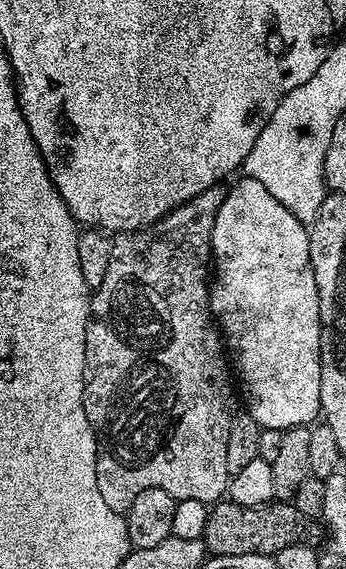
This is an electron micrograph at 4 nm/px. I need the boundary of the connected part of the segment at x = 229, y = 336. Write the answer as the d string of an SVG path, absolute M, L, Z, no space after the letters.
M247 177L235 180L236 184L225 190L224 200L218 209L218 217L214 219L212 230L212 257L214 260L214 278L210 283L208 300L212 306L212 318L216 320L222 338L230 352L231 362L234 364L235 374L238 376L238 387L242 392L242 403L246 406L247 414L262 429L275 431L288 431L292 427L306 427L317 422L320 410L320 310L318 309L318 285L314 281L314 269L310 265L310 241L308 240L309 228L282 201L270 197L266 188L258 181Z

